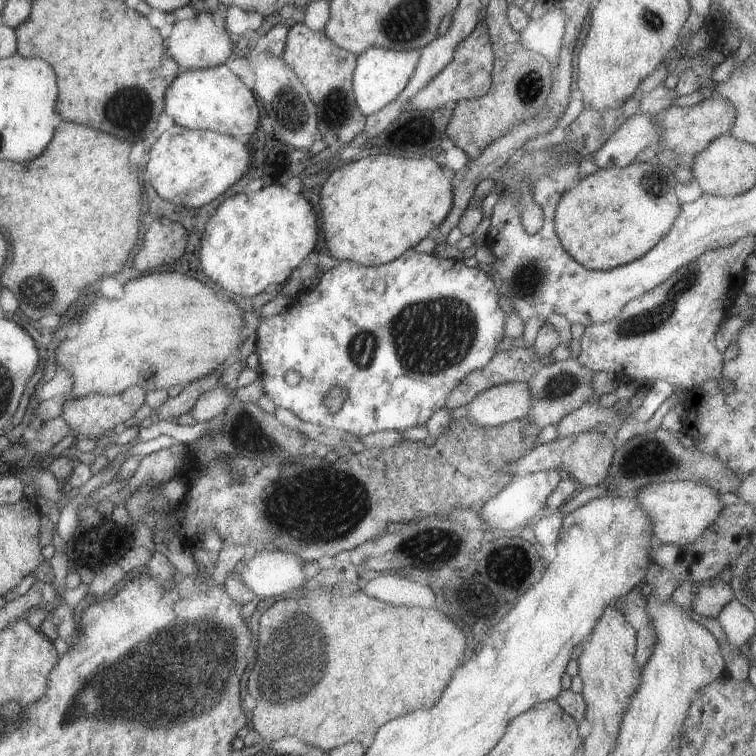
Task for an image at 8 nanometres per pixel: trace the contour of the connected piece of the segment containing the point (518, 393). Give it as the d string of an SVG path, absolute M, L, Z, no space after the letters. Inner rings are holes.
M526 383L496 385L477 394L468 404L463 417L478 428L492 428L524 419L532 397Z

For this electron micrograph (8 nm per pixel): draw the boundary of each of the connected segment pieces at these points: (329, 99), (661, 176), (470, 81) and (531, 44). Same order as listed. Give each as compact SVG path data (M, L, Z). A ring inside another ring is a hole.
M298 23L288 29L281 58L307 90L316 108L319 138L327 147L339 151L339 145L349 143L356 134L363 131L365 117L357 109L352 92L355 54L332 44L322 31L311 31L305 24Z
M634 161L624 168L597 169L579 179L561 196L554 211L555 235L563 251L591 271L607 271L639 259L671 229L680 211L673 191L675 184L676 179L666 166Z
M483 20L473 28L465 40L457 44L453 59L429 83L415 92L406 103L407 108L416 110L435 110L442 108L446 102L460 99L477 99L485 95L491 85L491 70L494 55L489 41L486 24Z
M557 3L543 14L539 20L528 20L528 24L519 32L520 46L526 50L540 53L551 64L558 58L565 18Z

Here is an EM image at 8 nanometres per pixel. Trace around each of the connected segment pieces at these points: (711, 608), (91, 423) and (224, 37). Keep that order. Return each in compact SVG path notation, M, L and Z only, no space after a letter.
M719 577L700 581L694 586L690 601L690 610L701 618L716 618L725 604L734 600L734 593L729 583L722 582Z
M136 385L115 395L90 395L67 399L63 403L60 418L67 424L70 432L82 438L99 438L121 427L122 423L132 417L144 402L145 392Z
M207 13L195 14L189 20L175 21L171 33L165 41L167 55L179 69L205 69L224 65L226 59L234 54L234 38L223 27L213 22L213 16Z

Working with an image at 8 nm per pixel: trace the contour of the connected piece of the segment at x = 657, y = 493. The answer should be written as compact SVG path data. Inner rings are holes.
M692 481L648 483L635 491L636 502L648 517L652 538L660 543L677 546L693 543L717 519L723 508L717 499L719 493Z

